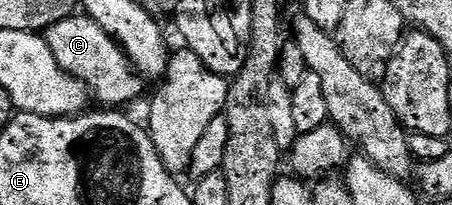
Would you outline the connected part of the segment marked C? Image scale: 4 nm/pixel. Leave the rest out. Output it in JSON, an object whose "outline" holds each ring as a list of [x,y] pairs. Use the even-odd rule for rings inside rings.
{"outline":[[[84,16],[64,18],[59,24],[50,26],[44,31],[45,42],[54,53],[59,68],[85,86],[88,93],[98,98],[105,108],[125,108],[128,102],[133,102],[141,94],[143,79],[133,68],[125,51],[113,39],[103,32],[97,24]]]}

